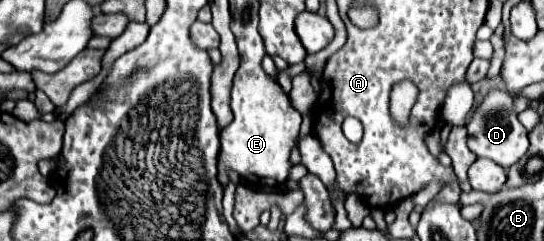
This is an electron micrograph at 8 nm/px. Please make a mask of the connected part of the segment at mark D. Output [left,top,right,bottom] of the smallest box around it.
[468,88,528,168]

